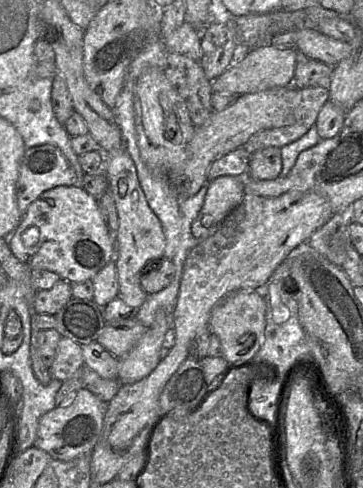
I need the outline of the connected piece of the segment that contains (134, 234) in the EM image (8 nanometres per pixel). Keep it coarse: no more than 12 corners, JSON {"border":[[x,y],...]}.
{"border":[[125,149],[104,154],[119,297],[138,310],[165,235]]}

